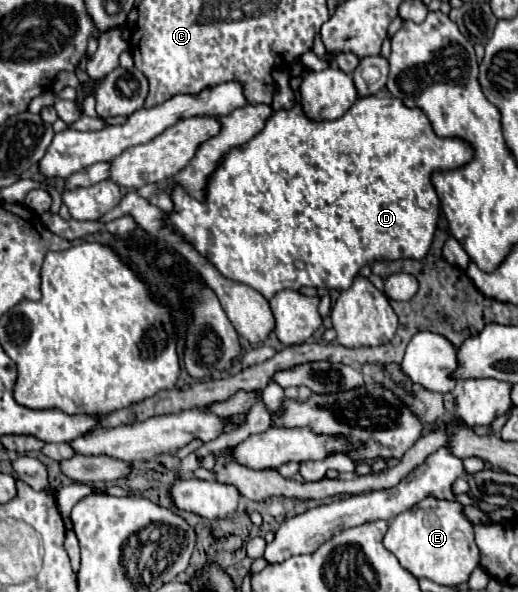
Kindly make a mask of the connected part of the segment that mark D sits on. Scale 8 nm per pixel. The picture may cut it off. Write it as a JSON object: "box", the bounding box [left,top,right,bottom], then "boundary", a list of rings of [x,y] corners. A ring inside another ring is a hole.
{"box":[164,94,472,300],"boundary":[[[296,94],[294,106],[292,108],[280,108],[274,110],[274,114],[266,120],[262,132],[258,132],[252,140],[248,140],[242,146],[230,148],[226,152],[226,156],[220,160],[220,164],[216,166],[216,170],[210,174],[208,182],[206,182],[206,200],[196,200],[192,198],[184,186],[174,184],[170,198],[174,202],[174,210],[166,214],[164,224],[178,234],[184,242],[188,242],[196,252],[200,252],[224,278],[234,280],[234,282],[242,282],[250,288],[254,288],[256,292],[260,292],[266,300],[270,300],[276,292],[280,290],[298,290],[300,288],[300,268],[302,268],[302,286],[314,286],[314,288],[330,288],[330,290],[346,290],[350,288],[354,276],[358,274],[358,270],[366,264],[376,260],[398,260],[398,258],[414,258],[420,260],[422,256],[426,256],[432,238],[434,238],[434,230],[436,230],[436,222],[438,222],[438,214],[440,214],[440,204],[438,204],[438,196],[436,190],[430,182],[430,174],[436,170],[452,170],[458,166],[464,166],[468,160],[472,158],[472,148],[462,142],[462,140],[452,140],[452,138],[438,138],[432,132],[432,126],[426,118],[426,114],[420,108],[406,108],[402,104],[402,100],[394,98],[394,96],[364,96],[358,98],[344,116],[340,116],[338,120],[322,120],[322,122],[312,122],[302,106],[300,106],[300,96]]]}

